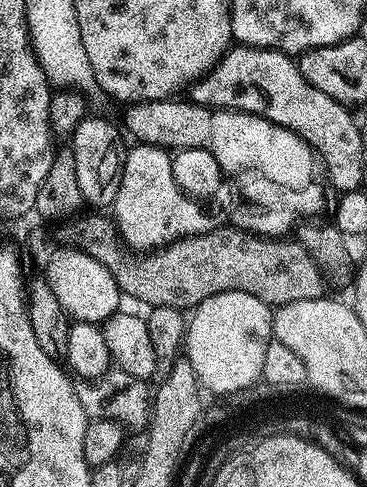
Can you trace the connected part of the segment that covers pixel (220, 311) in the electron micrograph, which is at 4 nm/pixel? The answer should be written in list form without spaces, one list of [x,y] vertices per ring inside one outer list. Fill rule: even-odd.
[[[239,291],[213,294],[193,308],[184,336],[184,353],[203,390],[226,397],[261,380],[265,350],[273,338],[273,312],[268,303]]]

